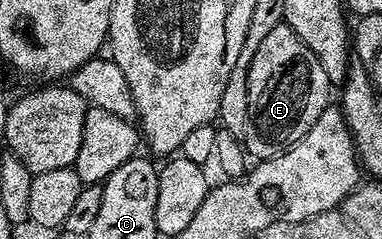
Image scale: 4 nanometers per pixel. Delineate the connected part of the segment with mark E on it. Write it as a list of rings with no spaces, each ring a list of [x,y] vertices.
[[[284,22],[261,41],[257,53],[253,53],[253,65],[249,65],[247,76],[251,128],[245,147],[256,160],[272,159],[301,141],[301,137],[313,129],[313,121],[317,121],[329,106],[327,94],[333,91],[333,84],[325,77],[321,61],[313,57],[313,49],[309,49],[309,45],[305,45],[305,41]]]

